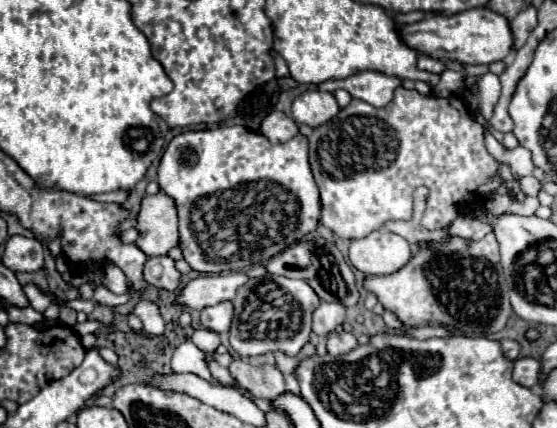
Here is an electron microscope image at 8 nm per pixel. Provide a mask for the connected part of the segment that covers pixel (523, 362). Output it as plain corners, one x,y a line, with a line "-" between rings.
522,357
514,361
514,381
524,387
536,387
540,383
540,361
532,357

